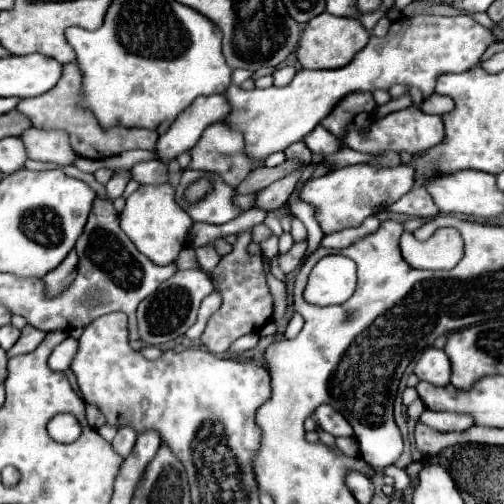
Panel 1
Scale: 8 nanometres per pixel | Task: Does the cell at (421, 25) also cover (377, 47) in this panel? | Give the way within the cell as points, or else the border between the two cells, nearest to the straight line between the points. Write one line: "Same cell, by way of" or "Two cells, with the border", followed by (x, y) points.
Same cell, by way of (401, 36)

